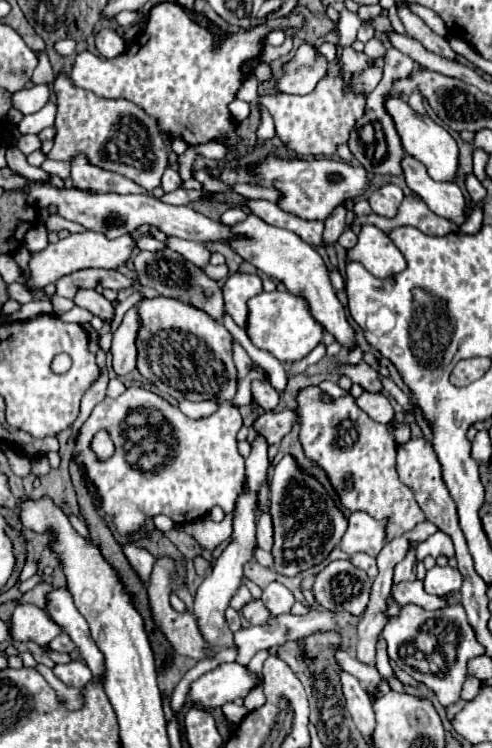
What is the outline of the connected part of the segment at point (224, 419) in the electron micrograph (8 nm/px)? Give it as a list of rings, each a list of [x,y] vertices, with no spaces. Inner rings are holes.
[[[129,386],[119,398],[105,398],[93,408],[91,416],[81,426],[73,458],[85,466],[87,478],[95,484],[97,494],[101,496],[101,510],[113,518],[119,534],[135,534],[143,530],[145,522],[155,518],[157,514],[165,514],[179,524],[189,524],[197,518],[203,518],[213,506],[221,506],[225,514],[233,510],[235,498],[245,478],[243,456],[237,450],[235,438],[241,426],[241,414],[229,402],[219,402],[219,410],[207,418],[191,420],[161,396],[141,386]],[[143,406],[155,406],[171,422],[177,438],[175,456],[169,464],[156,472],[135,470],[135,466],[125,460],[127,450],[125,438],[121,436],[121,422],[131,410]],[[99,430],[107,430],[115,444],[115,454],[107,460],[95,458],[95,452],[91,450],[91,438]]]

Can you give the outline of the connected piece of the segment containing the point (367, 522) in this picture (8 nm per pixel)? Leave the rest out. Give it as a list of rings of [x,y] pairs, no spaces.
[[[353,512],[349,516],[349,528],[339,548],[349,556],[357,552],[377,556],[385,546],[385,538],[387,538],[385,528],[387,528],[387,520],[375,520],[367,512]]]

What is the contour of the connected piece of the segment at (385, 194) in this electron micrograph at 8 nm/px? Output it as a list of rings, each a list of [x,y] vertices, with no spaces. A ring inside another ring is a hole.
[[[387,184],[369,194],[369,204],[371,204],[373,212],[379,216],[385,216],[385,218],[393,218],[397,214],[397,208],[401,202],[403,202],[403,190],[395,184]]]

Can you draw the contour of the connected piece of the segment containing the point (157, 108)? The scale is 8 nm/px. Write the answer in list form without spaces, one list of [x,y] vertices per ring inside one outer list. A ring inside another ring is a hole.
[[[177,2],[155,4],[148,16],[145,28],[129,42],[127,52],[121,56],[107,60],[91,52],[81,52],[69,72],[71,82],[101,98],[125,98],[135,102],[157,120],[169,140],[181,138],[189,146],[219,142],[227,148],[235,148],[239,138],[229,104],[245,80],[243,64],[261,56],[269,32],[299,30],[305,18],[291,12],[289,16],[275,18],[239,34],[215,36],[194,23]]]

